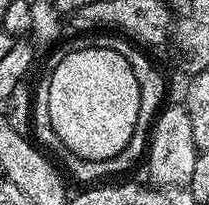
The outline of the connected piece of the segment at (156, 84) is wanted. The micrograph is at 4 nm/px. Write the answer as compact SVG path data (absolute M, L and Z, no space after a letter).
M113 33L105 36L104 43L105 46L116 49L116 53L120 53L120 57L124 57L128 61L128 65L132 65L132 73L136 73L136 85L140 85L140 117L136 117L136 129L132 129L132 137L128 141L128 145L124 145L124 149L120 149L120 153L116 153L116 157L105 159L104 161L92 161L91 159L82 159L78 155L74 155L66 148L64 141L60 141L60 137L56 137L56 129L52 129L52 121L48 117L48 101L46 98L38 97L38 100L34 103L35 136L33 135L33 138L36 140L37 146L41 148L43 152L53 156L60 164L61 170L65 172L71 180L74 178L76 182L82 183L78 185L94 185L99 181L109 180L111 177L125 176L122 175L125 171L132 170L134 162L136 162L137 159L139 162L139 160L143 158L144 152L148 147L148 136L152 130L152 124L160 108L167 102L166 79L154 68L153 61L146 56L149 54L147 54L143 48Z

